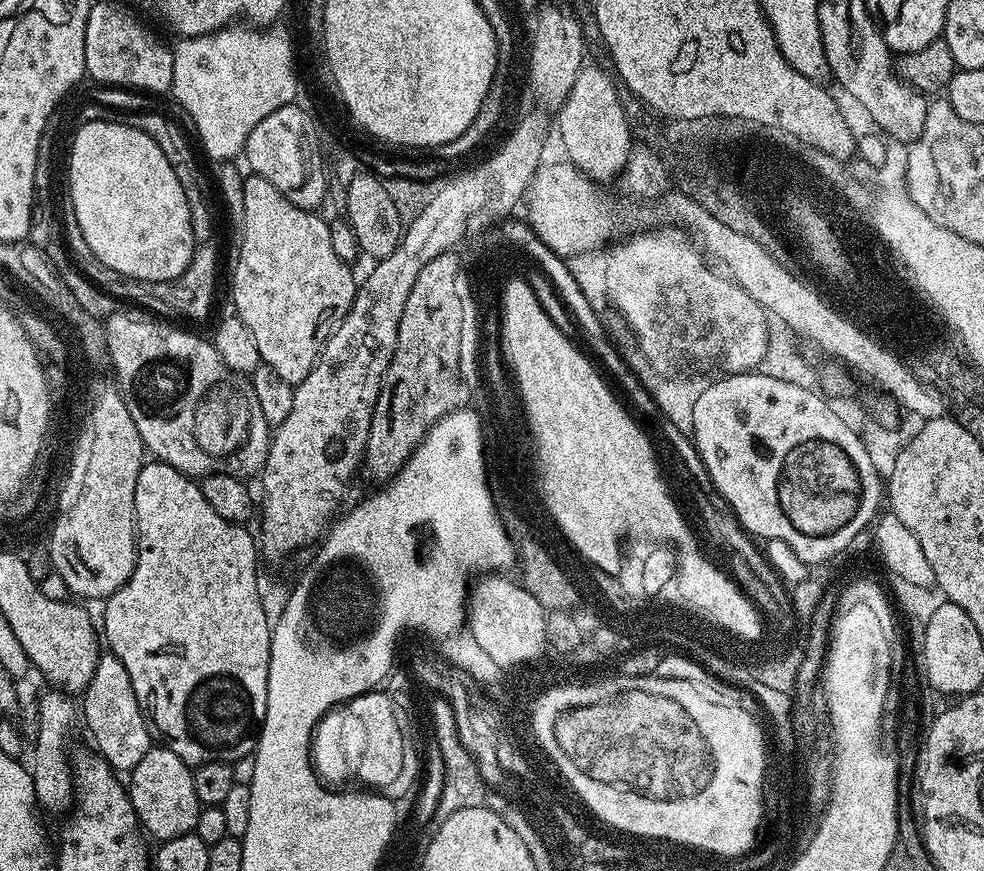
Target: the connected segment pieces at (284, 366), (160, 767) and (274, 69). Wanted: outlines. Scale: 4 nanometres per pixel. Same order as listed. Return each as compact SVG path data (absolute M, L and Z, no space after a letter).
M249 175L244 182L245 192L245 228L244 235L239 241L240 257L236 260L236 269L232 272L232 304L235 315L240 317L242 322L246 322L246 330L250 330L250 334L254 334L254 343L258 346L258 354L261 361L270 366L270 370L274 370L280 377L286 378L286 382L298 385L302 382L302 378L306 378L306 374L310 374L310 370L316 365L316 360L320 356L320 352L324 349L324 344L336 328L344 320L344 316L350 310L350 306L356 297L358 287L357 277L352 277L352 272L347 263L341 261L330 242L330 230L328 229L329 221L320 217L315 211L308 211L299 208L293 202L287 200L282 193L274 186L270 186L270 182L266 182L266 178L261 176Z
M154 746L134 766L134 770L127 777L126 787L128 797L136 811L139 827L156 842L163 842L170 838L178 838L182 834L196 831L198 814L201 810L198 794L194 794L193 769L174 750L163 746Z
M229 26L204 36L181 39L179 43L172 53L174 78L171 95L176 96L185 114L192 119L205 154L215 162L235 161L244 151L250 130L254 130L262 118L274 114L274 110L292 103L289 96L292 96L293 79L298 72L280 68L280 31L276 26L267 30L256 26Z

